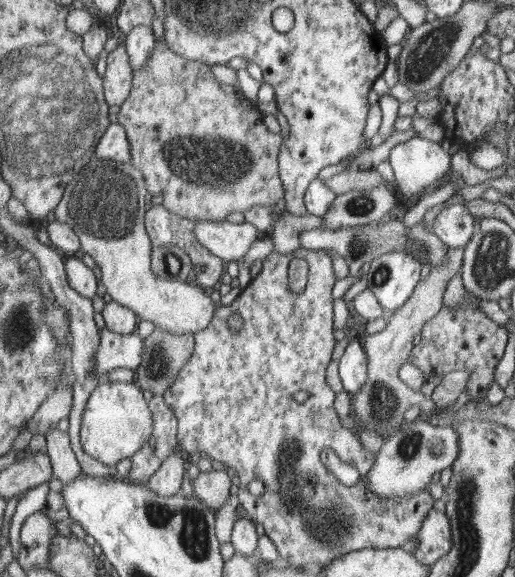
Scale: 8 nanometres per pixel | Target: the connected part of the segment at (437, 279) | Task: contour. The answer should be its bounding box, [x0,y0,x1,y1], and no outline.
[352,248,464,441]

